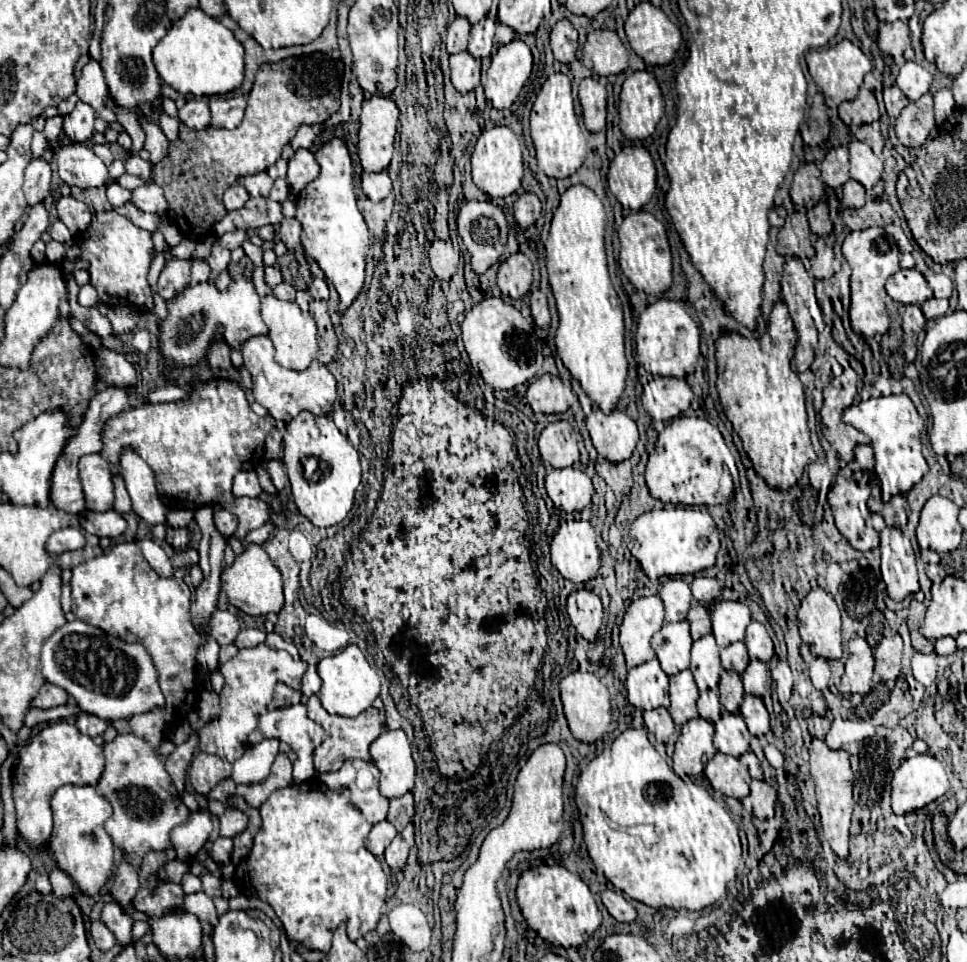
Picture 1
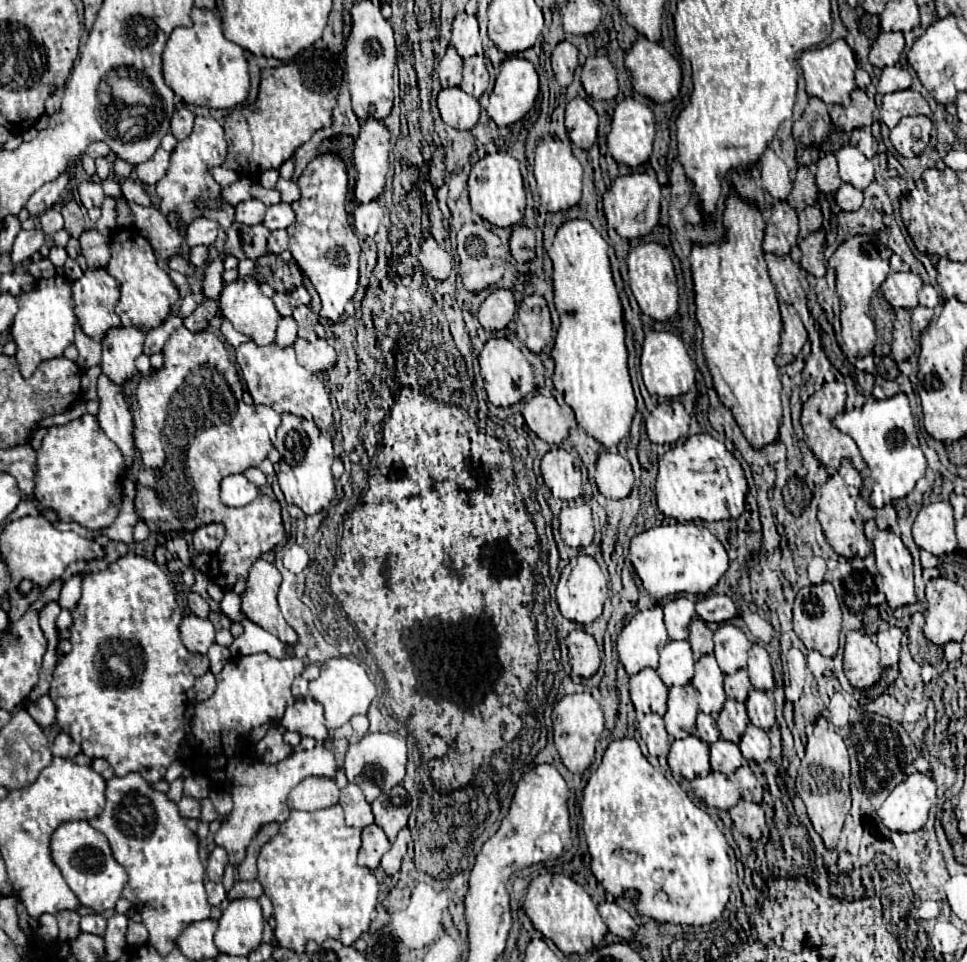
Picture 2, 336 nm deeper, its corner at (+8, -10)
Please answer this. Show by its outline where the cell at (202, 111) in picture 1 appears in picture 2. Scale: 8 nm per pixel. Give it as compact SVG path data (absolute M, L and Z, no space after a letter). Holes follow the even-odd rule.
M187 107L175 111L175 115L171 117L171 135L177 141L183 141L191 131L193 131L193 113Z

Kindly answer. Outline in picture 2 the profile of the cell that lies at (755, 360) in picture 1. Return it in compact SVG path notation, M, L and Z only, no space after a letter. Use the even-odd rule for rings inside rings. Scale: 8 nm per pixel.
M729 195L727 207L723 213L723 225L727 229L727 239L723 245L709 245L709 247L693 247L689 257L691 273L693 273L693 289L695 289L695 307L697 307L697 321L703 329L703 355L705 365L713 377L713 387L721 399L721 403L733 413L735 421L739 423L745 439L751 447L767 447L767 443L775 443L779 439L779 427L783 423L781 413L781 383L779 383L779 369L773 363L779 351L779 337L783 331L775 285L769 279L767 263L763 259L763 237L765 237L765 221L757 207L743 203L737 195Z

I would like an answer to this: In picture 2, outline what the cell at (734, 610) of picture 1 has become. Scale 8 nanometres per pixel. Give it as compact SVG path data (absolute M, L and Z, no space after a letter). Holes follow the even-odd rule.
M731 623L721 625L715 631L713 641L715 641L717 663L725 673L735 673L737 669L747 665L747 651L751 647L751 641L739 627Z

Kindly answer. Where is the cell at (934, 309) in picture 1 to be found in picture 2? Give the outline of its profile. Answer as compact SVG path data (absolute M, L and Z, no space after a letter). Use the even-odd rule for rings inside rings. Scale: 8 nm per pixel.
M915 307L915 309L911 311L911 327L913 327L915 331L923 331L923 329L929 325L931 319L933 319L933 309Z

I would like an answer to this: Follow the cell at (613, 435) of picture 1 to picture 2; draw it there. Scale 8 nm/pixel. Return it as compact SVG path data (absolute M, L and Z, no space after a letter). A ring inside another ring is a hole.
M603 449L597 457L595 465L595 481L599 491L609 499L623 499L631 493L633 487L633 471L631 463L621 457L617 451Z

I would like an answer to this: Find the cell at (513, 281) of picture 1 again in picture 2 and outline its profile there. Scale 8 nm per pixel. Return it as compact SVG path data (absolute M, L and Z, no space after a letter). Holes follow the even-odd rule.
M499 287L493 291L479 307L479 323L485 331L499 331L503 329L515 313L515 297L513 291L507 287Z

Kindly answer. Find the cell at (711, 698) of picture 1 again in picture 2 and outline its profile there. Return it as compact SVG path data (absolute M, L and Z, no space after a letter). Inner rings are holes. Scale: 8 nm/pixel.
M705 713L697 715L697 737L705 743L715 743L719 739L719 729L711 715Z

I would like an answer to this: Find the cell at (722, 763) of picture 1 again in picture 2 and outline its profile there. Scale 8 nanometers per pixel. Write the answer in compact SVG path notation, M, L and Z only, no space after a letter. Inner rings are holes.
M711 771L707 777L697 777L691 781L693 793L703 799L709 807L731 809L739 799L739 789L727 779L727 775Z

